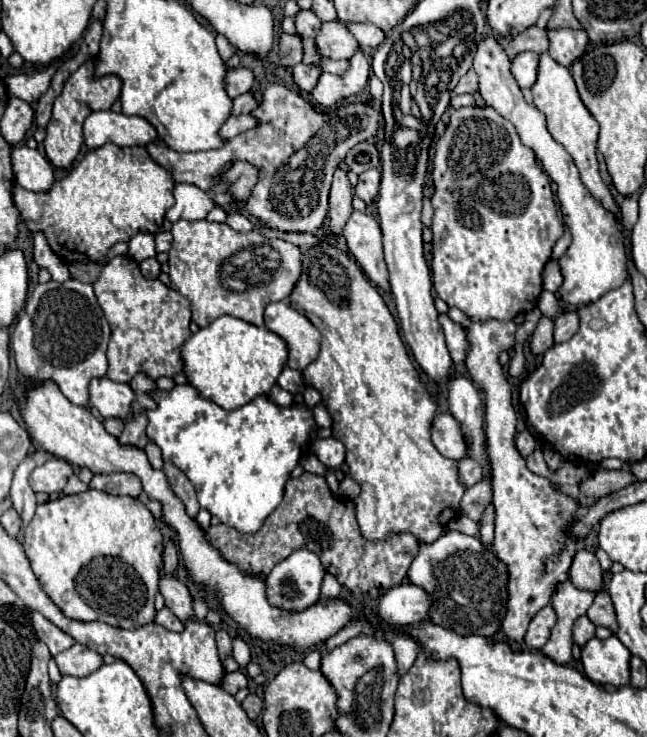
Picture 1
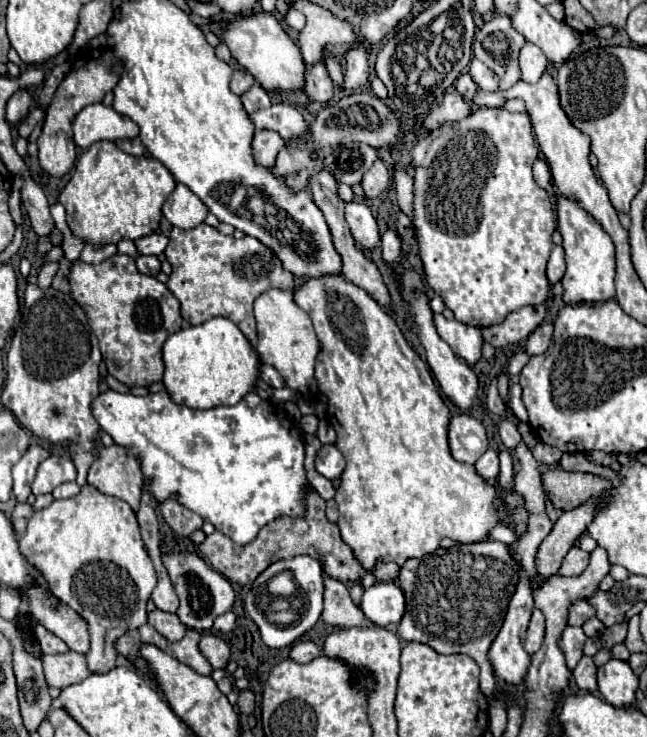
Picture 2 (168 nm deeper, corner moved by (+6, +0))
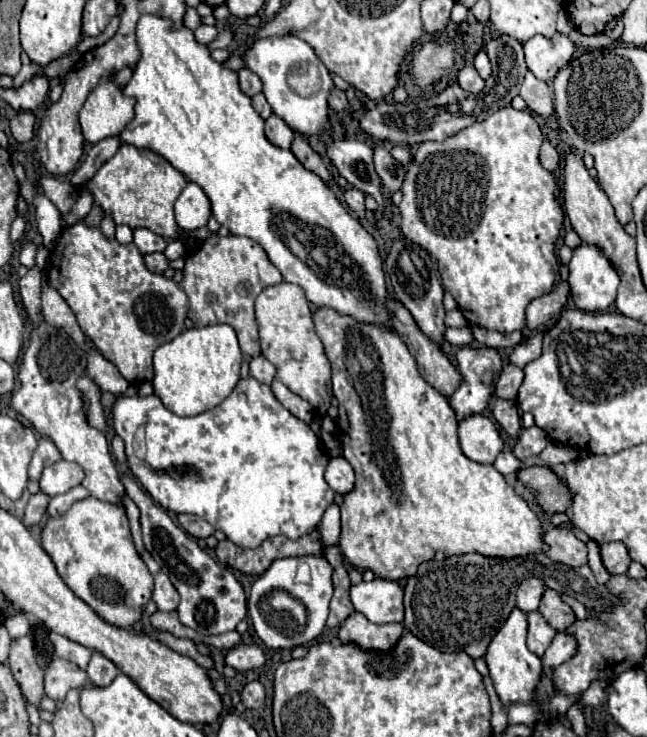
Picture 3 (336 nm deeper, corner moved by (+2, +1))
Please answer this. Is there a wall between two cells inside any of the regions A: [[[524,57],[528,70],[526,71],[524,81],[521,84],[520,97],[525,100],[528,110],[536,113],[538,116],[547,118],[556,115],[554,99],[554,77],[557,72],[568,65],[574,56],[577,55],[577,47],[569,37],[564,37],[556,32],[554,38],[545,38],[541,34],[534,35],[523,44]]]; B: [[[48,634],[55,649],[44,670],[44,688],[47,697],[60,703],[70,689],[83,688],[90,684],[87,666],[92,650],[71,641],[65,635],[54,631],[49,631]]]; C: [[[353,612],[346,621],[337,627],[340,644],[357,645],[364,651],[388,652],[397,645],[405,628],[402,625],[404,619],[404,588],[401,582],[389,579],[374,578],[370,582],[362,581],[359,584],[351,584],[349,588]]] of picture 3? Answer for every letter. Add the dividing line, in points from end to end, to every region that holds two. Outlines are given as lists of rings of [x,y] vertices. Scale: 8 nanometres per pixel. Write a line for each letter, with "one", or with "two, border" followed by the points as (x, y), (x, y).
A: two, border (527, 70), (537, 78), (552, 83)
B: two, border (53, 657), (66, 658), (86, 670)
C: two, border (355, 612), (361, 612), (375, 623), (394, 621), (401, 623)

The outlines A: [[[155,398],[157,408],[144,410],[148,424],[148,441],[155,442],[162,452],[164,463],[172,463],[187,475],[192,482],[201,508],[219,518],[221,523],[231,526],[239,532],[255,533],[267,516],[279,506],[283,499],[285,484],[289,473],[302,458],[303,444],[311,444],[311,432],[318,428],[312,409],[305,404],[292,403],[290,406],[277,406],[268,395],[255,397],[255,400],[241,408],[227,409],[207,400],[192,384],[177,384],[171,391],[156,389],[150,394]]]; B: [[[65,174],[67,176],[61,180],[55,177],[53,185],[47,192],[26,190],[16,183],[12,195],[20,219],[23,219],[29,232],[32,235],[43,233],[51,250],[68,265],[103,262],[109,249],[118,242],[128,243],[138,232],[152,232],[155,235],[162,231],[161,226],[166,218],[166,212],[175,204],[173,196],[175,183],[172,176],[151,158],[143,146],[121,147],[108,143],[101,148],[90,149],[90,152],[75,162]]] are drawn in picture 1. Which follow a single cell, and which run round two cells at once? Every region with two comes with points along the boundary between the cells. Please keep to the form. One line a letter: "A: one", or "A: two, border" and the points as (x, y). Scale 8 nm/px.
A: one
B: one

